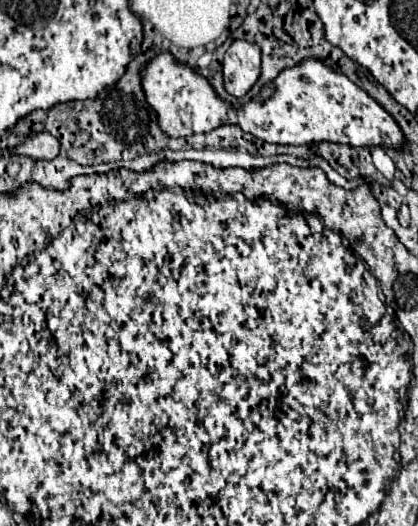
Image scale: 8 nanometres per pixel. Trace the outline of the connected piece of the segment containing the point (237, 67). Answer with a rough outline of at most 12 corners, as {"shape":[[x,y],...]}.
{"shape":[[235,40],[223,62],[225,90],[241,98],[261,74],[259,46]]}

